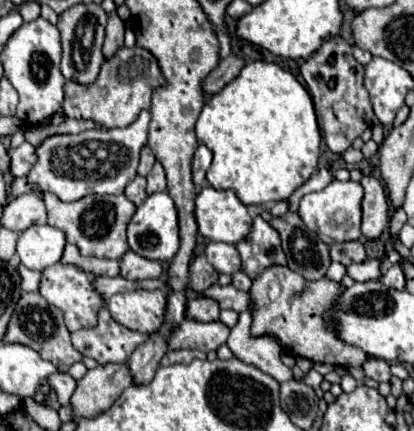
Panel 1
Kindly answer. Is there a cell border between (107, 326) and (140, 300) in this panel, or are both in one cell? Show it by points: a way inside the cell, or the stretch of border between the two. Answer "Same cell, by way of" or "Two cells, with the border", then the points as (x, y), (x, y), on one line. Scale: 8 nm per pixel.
Two cells, with the border (105, 305), (116, 322), (130, 330), (134, 330), (134, 332), (149, 335)

